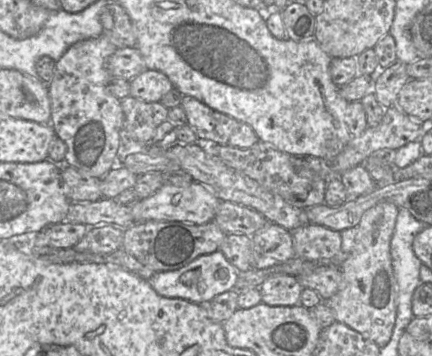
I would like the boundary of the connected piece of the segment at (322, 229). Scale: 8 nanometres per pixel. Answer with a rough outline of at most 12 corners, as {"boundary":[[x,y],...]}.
{"boundary":[[291,231],[295,258],[326,263],[342,250],[339,231]]}

